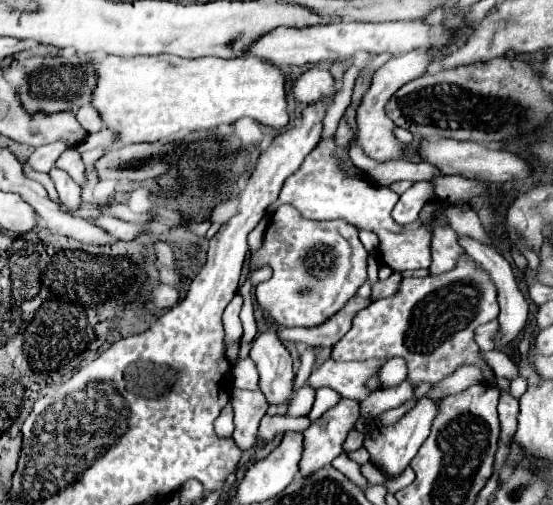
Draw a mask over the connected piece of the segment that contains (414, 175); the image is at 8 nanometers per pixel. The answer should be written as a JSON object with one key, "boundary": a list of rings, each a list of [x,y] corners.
{"boundary":[[[351,147],[349,151],[351,161],[357,169],[361,169],[367,177],[371,177],[379,187],[389,187],[395,181],[401,179],[431,179],[439,175],[439,169],[431,167],[429,163],[407,163],[407,161],[391,161],[391,163],[379,163],[365,155],[361,147]]]}

